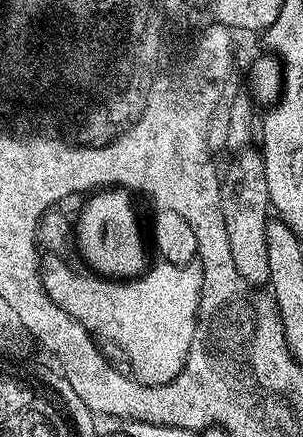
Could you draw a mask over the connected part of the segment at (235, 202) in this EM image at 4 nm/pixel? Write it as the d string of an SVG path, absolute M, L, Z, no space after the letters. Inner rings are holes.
M246 147L221 177L221 210L223 223L227 223L227 240L231 243L231 259L239 267L239 275L254 287L268 286L271 266L267 259L267 223L271 219L269 188L265 174L265 159L253 147Z

